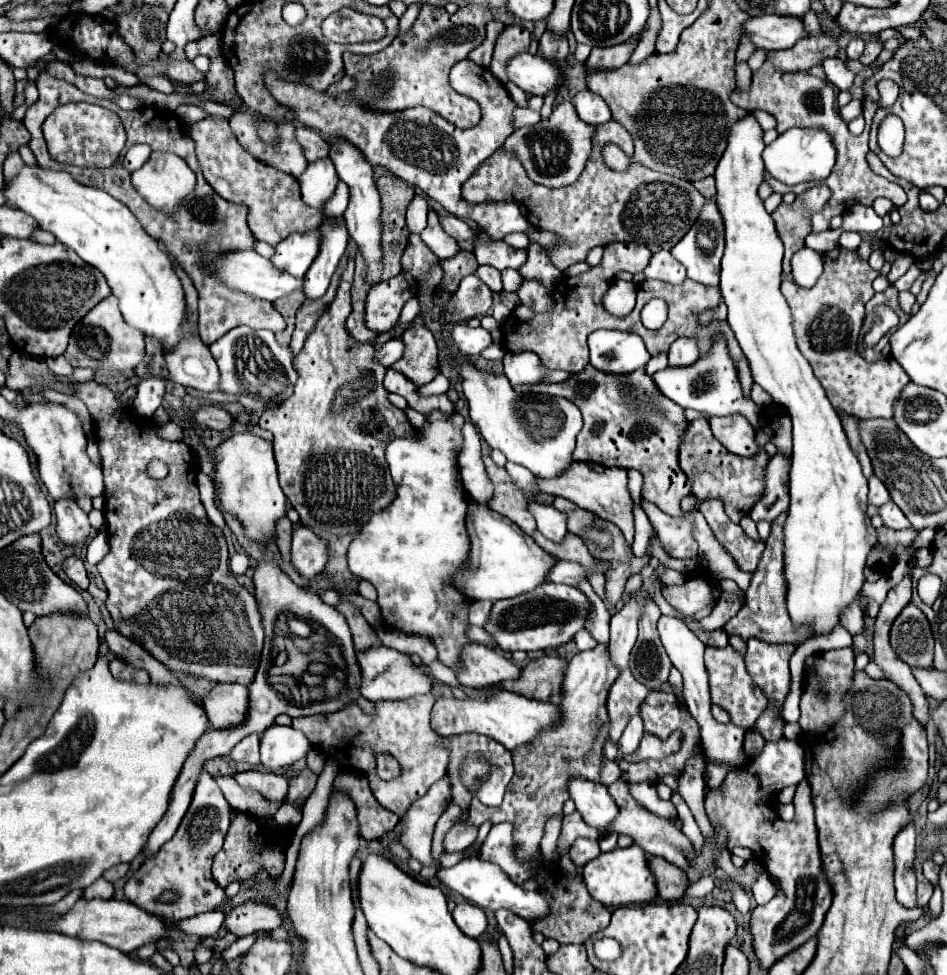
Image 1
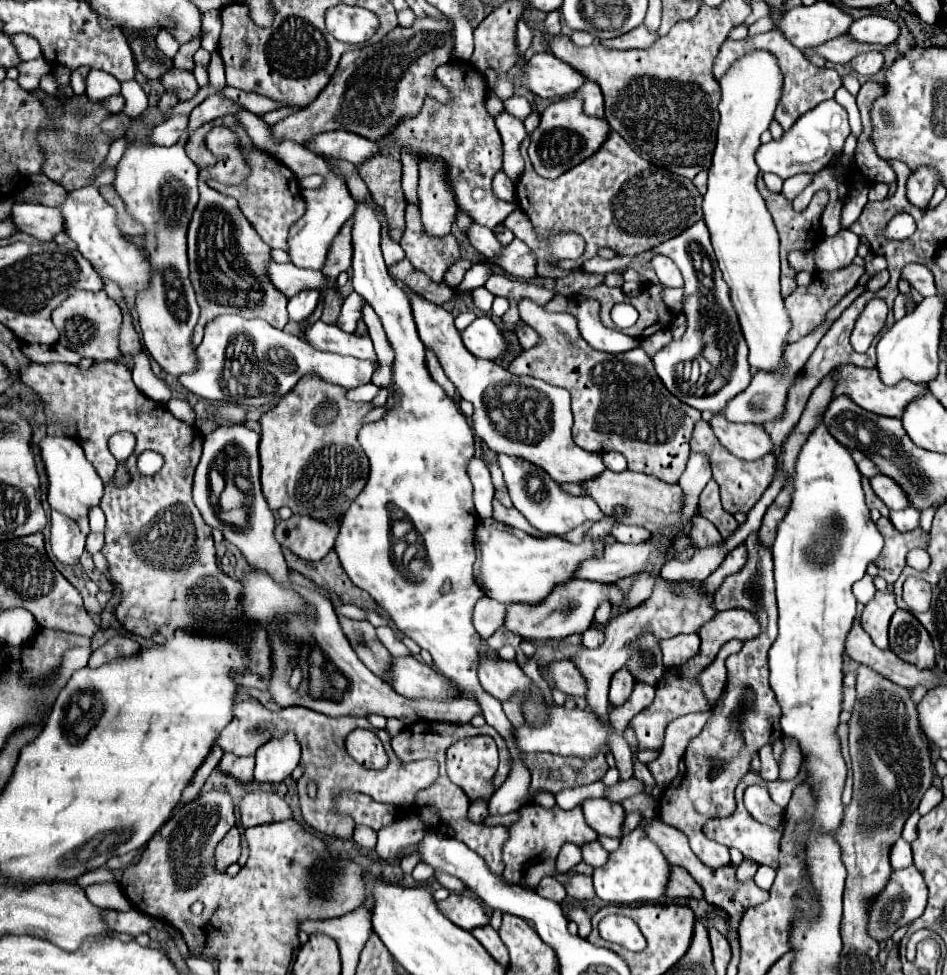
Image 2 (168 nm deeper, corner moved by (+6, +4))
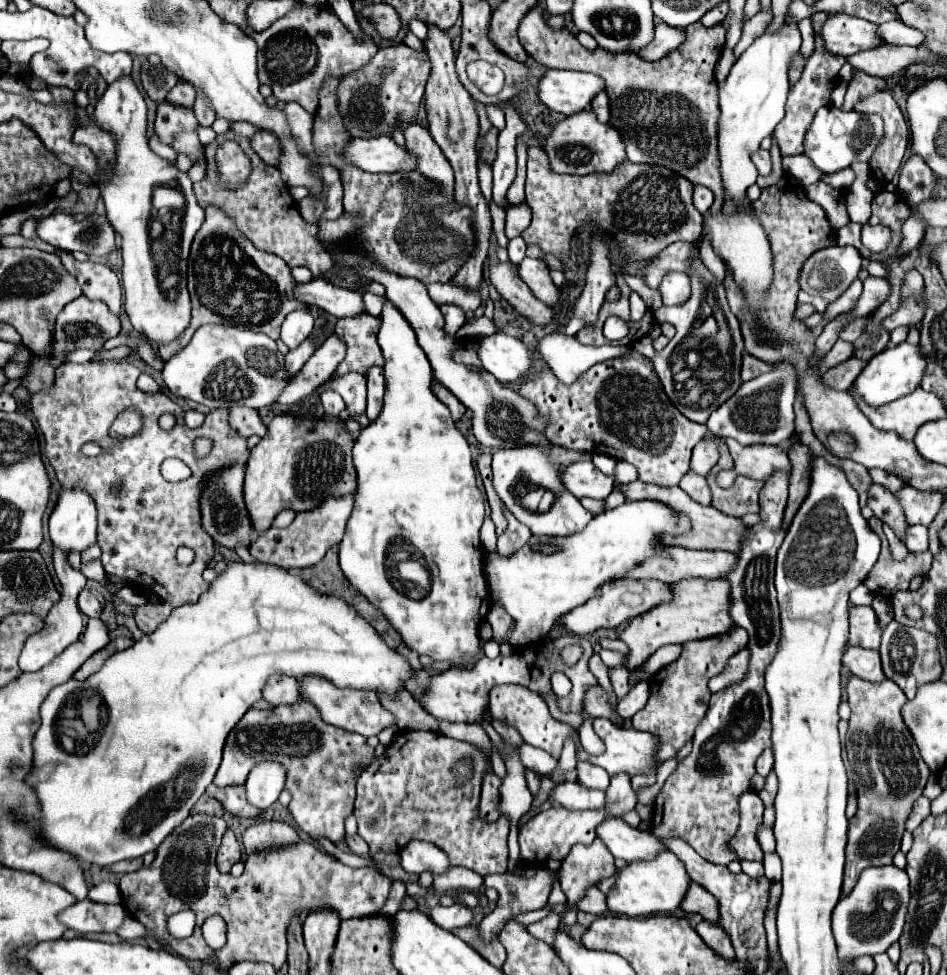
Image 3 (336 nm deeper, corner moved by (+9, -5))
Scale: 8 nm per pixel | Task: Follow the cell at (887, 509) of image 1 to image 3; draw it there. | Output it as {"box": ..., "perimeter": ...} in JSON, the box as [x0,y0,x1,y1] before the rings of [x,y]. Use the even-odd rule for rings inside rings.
{"box":[906,525,928,553],"perimeter":[[[912,525],[908,529],[908,535],[906,535],[906,547],[912,551],[912,553],[922,553],[922,551],[928,551],[928,529],[924,525]]]}

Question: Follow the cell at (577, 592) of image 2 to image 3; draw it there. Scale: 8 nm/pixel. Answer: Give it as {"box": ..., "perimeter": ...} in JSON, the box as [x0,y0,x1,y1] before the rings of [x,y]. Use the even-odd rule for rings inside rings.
{"box":[558,579,672,635],"perimeter":[[[618,579],[618,581],[612,581],[612,583],[606,583],[602,585],[600,589],[600,595],[590,599],[588,603],[576,607],[574,611],[566,613],[558,623],[574,633],[574,635],[590,635],[594,633],[596,629],[614,629],[646,611],[650,611],[652,607],[658,607],[660,603],[668,603],[672,599],[672,585],[670,583],[660,583],[658,579]]]}

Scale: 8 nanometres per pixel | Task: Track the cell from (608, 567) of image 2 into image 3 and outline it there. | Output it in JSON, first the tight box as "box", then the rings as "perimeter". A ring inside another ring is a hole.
{"box":[626,547,736,583],"perimeter":[[[668,547],[666,553],[670,555],[670,559],[666,557],[654,557],[644,561],[642,565],[638,565],[634,571],[630,571],[626,577],[630,579],[660,579],[664,583],[678,583],[680,579],[690,579],[690,577],[700,577],[700,579],[722,579],[728,575],[728,571],[732,571],[732,567],[736,565],[736,553],[730,551],[694,551],[694,549],[684,549],[684,547]]]}

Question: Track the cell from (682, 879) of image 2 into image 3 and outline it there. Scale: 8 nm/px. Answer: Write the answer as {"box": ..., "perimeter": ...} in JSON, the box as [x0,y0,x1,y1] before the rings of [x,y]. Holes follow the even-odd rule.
{"box":[680,883,720,923],"perimeter":[[[692,883],[692,887],[688,889],[688,893],[680,905],[680,909],[686,909],[686,913],[698,913],[710,923],[716,923],[716,919],[720,915],[716,899],[698,883]]]}

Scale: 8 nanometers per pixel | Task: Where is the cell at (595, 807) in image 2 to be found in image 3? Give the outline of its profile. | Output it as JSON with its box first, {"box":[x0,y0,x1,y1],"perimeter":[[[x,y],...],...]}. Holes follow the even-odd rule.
{"box":[598,817,666,861],"perimeter":[[[608,817],[598,827],[598,837],[606,843],[610,853],[624,861],[650,861],[658,853],[666,851],[662,839],[654,837],[650,831],[632,829],[622,819]]]}

